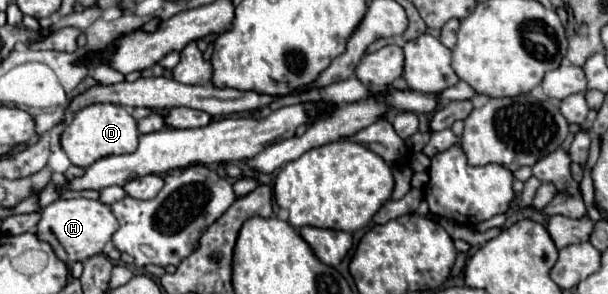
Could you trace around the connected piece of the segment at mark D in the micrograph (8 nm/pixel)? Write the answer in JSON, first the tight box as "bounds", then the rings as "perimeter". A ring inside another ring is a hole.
{"bounds":[62,104,138,168],"perimeter":[[[90,104],[82,108],[62,132],[62,150],[68,154],[70,162],[80,168],[88,168],[94,160],[110,154],[130,154],[138,148],[138,128],[136,120],[120,104]]]}

